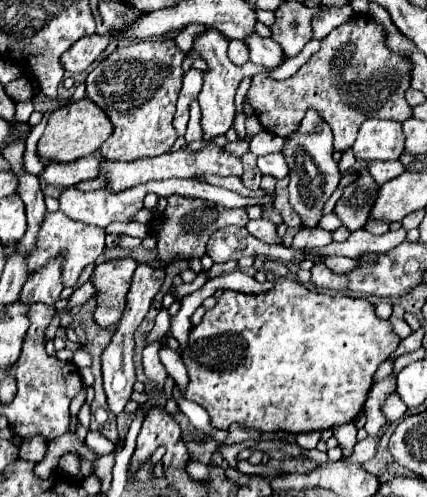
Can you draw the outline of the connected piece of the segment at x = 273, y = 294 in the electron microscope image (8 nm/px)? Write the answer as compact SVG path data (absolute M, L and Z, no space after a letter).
M277 278L273 288L269 292L263 292L263 294L243 294L243 292L227 290L217 300L217 304L211 310L205 312L201 324L191 328L189 346L183 352L183 362L185 362L185 368L187 368L187 376L189 376L189 386L187 386L185 398L203 406L209 412L211 426L217 428L217 430L227 430L233 422L251 426L251 428L261 430L261 432L293 432L293 434L321 432L321 430L337 428L341 424L353 422L363 412L363 406L365 406L367 394L373 386L373 378L375 378L379 364L383 360L387 360L397 350L399 342L401 342L401 338L393 332L389 320L377 318L373 304L367 302L367 300L361 300L361 298L319 294L319 292L307 290L303 284L299 284L297 280L291 280L291 278Z

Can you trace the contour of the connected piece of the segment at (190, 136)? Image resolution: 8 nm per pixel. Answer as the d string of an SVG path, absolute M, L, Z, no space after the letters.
M193 100L189 108L191 108L191 118L189 118L189 126L185 132L185 140L193 142L201 138L201 109L198 100Z

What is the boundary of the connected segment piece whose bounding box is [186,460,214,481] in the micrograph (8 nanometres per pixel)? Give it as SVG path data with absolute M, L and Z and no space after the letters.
M190 460L186 466L186 472L192 480L201 481L207 477L212 467L214 467L214 465L211 464L208 468L201 468L200 462Z

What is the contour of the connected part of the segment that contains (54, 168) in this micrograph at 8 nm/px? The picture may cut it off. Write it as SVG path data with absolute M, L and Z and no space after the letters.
M97 150L85 158L79 158L75 162L67 164L47 164L43 170L43 180L47 180L53 186L75 186L85 180L95 180L101 174L101 162L105 162L105 156Z

